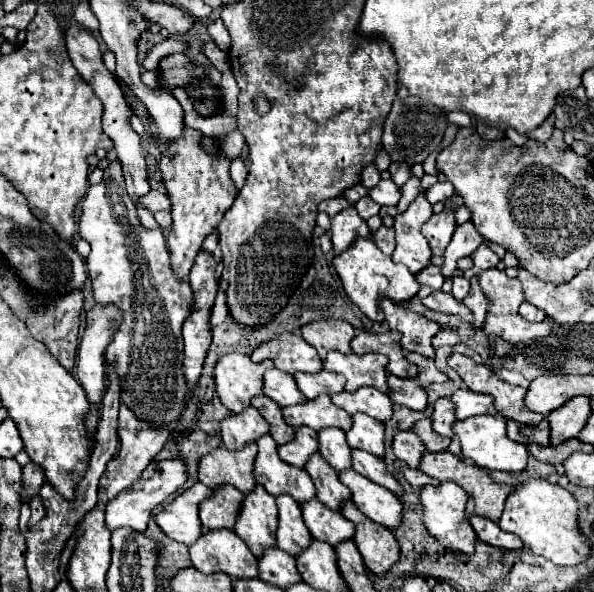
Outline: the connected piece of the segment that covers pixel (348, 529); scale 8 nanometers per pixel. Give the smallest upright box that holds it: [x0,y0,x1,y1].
[301,498,355,546]

